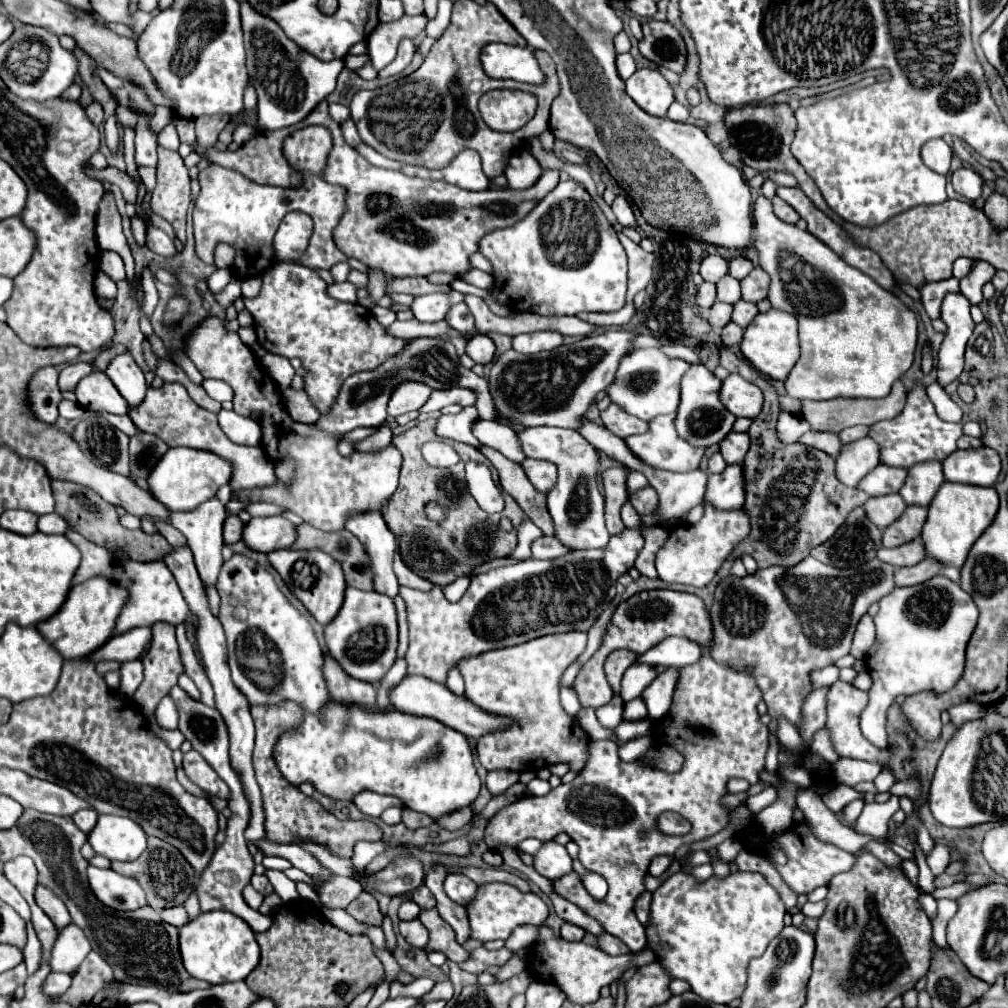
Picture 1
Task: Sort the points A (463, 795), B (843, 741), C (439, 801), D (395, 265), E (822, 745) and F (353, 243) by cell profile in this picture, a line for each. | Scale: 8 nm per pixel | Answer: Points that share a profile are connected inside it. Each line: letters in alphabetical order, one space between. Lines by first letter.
A C
B
D F
E

